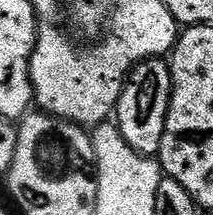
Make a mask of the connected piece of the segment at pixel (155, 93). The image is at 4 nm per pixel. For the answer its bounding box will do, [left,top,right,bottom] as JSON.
[113,58,171,156]

